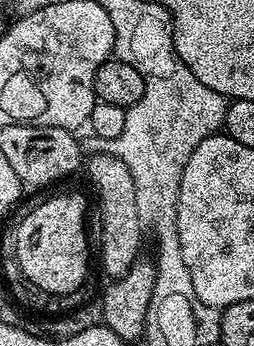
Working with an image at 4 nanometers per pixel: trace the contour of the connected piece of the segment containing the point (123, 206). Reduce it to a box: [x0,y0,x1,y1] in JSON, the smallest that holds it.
[86,150,142,278]

